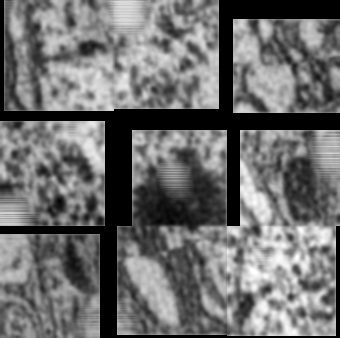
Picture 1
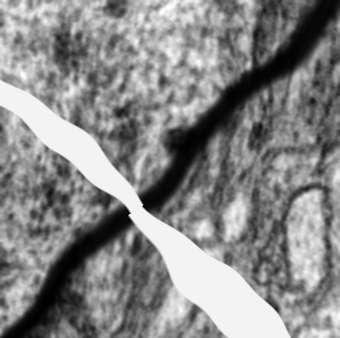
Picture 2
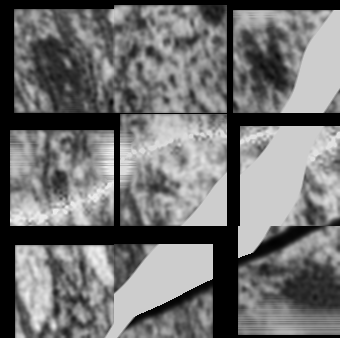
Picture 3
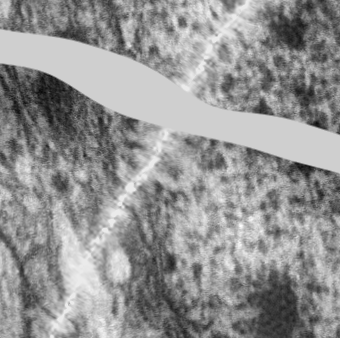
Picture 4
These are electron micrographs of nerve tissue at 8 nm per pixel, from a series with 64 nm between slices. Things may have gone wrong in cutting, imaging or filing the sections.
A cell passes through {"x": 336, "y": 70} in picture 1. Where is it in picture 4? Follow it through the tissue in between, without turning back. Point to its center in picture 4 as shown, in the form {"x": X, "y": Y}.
{"x": 37, "y": 271}

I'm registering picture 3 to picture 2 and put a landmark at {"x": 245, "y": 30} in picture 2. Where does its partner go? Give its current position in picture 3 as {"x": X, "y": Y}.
{"x": 114, "y": 41}

